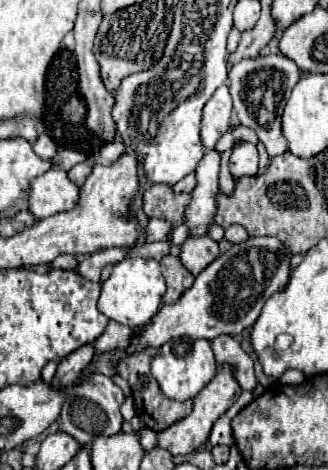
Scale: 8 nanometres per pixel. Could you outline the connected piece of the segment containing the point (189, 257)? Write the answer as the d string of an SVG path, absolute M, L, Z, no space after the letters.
M187 237L187 241L181 245L181 263L193 275L199 275L219 255L219 245L211 237Z

